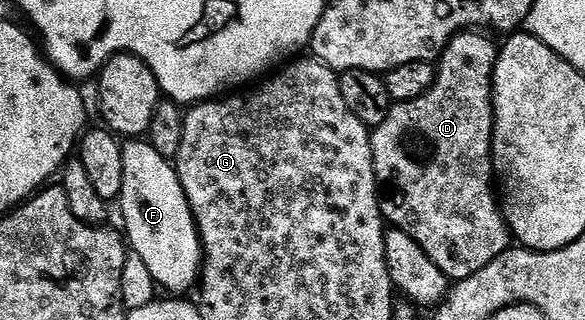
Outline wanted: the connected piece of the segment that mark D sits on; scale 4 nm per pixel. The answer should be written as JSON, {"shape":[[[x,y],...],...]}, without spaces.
{"shape":[[[484,29],[459,31],[438,57],[436,80],[431,89],[414,101],[393,105],[386,121],[372,131],[381,213],[395,230],[405,231],[418,241],[426,257],[446,273],[449,281],[474,277],[478,269],[486,269],[494,257],[510,246],[508,222],[494,190],[492,170],[492,74],[496,68],[498,43],[491,37]]]}

